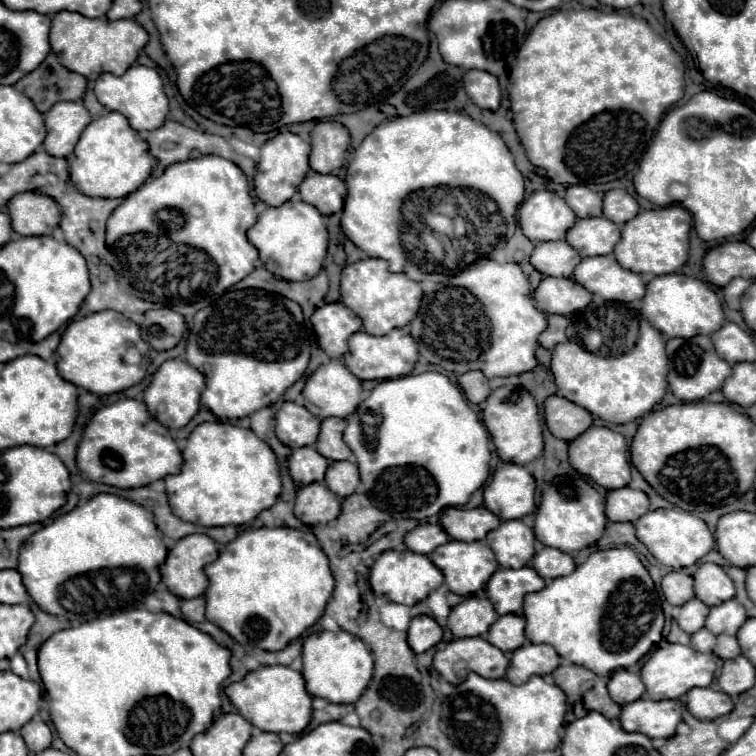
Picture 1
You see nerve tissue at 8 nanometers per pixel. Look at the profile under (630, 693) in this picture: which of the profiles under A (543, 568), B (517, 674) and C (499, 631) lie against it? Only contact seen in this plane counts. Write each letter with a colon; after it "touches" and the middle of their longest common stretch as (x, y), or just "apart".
A: apart
B: apart
C: apart

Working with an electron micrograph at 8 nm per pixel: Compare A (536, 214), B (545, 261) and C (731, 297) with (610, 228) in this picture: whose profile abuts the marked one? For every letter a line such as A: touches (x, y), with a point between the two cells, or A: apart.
A: touches (570, 228)
B: touches (573, 248)
C: apart

